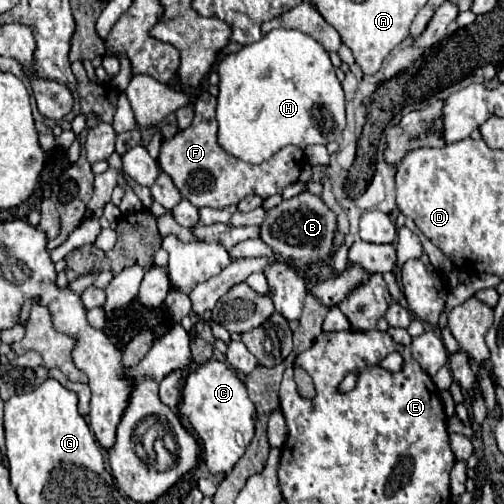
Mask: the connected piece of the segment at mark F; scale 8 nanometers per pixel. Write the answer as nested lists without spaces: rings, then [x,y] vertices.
[[[201,93],[195,103],[195,119],[189,129],[177,133],[173,139],[161,145],[159,165],[173,179],[175,187],[189,199],[195,207],[211,207],[225,209],[229,205],[237,205],[247,195],[259,195],[267,199],[271,195],[283,193],[283,189],[295,181],[299,181],[299,173],[305,165],[303,149],[289,145],[271,155],[267,161],[259,165],[245,163],[229,153],[225,153],[217,143],[217,119],[215,119],[217,99],[211,93]]]

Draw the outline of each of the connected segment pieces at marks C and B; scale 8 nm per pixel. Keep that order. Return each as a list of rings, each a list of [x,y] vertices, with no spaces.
[[[215,359],[201,365],[185,381],[179,411],[183,417],[189,419],[201,441],[203,461],[207,469],[211,473],[229,473],[237,459],[245,453],[255,427],[255,407],[247,395],[245,383],[237,377],[237,373],[229,369],[227,363]]]
[[[305,191],[267,211],[265,223],[261,225],[261,239],[269,243],[277,255],[287,261],[297,261],[299,269],[305,271],[329,255],[335,231],[337,215],[321,201],[321,197]]]

